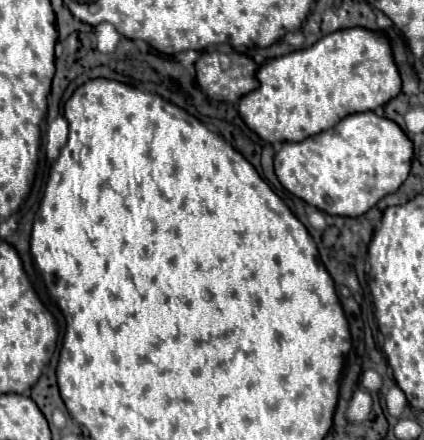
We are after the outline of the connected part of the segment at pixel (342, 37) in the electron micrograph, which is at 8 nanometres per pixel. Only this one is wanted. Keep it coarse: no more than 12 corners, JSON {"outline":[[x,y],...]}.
{"outline":[[331,33],[261,65],[239,117],[299,143],[401,91],[387,37]]}

